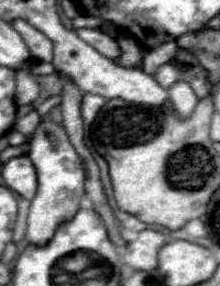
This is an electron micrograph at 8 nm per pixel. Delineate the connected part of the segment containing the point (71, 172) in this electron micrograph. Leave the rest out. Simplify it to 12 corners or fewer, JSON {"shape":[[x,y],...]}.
{"shape":[[39,124],[27,156],[39,188],[25,240],[45,246],[85,196],[63,126]]}

